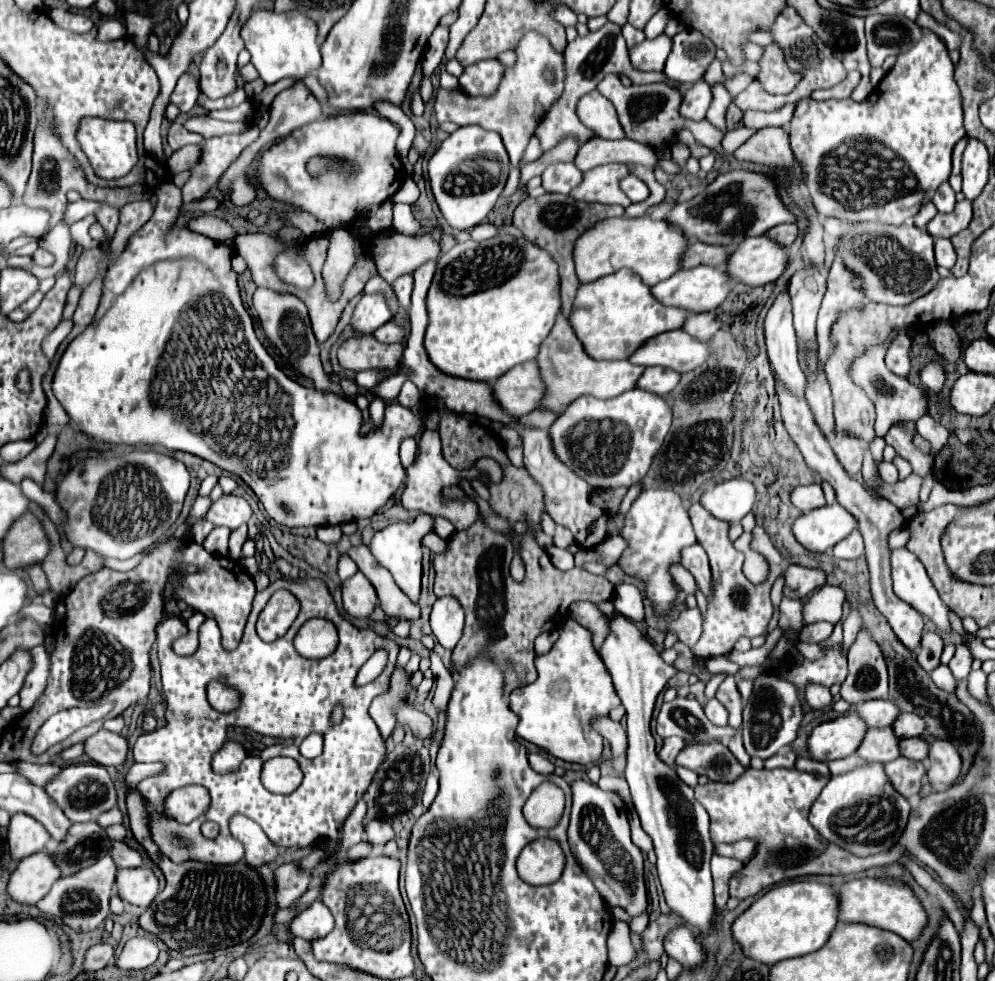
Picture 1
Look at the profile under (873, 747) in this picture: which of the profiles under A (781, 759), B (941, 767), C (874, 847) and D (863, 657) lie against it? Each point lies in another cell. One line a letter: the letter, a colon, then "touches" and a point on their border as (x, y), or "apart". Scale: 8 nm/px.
A: apart
B: apart
C: touches (874, 762)
D: apart

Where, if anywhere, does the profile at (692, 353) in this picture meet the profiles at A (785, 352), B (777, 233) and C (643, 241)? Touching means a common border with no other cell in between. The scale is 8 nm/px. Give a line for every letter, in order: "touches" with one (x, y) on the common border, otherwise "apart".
A: apart
B: apart
C: apart

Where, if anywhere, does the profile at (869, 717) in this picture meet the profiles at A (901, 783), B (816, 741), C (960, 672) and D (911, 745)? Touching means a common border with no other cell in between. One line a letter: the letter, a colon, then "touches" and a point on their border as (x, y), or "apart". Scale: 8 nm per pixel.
A: apart
B: touches (859, 717)
C: apart
D: apart

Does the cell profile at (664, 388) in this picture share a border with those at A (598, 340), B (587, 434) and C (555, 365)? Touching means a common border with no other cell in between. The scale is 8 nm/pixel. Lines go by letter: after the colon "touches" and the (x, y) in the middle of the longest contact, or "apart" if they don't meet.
A: apart
B: touches (649, 392)
C: touches (639, 377)

